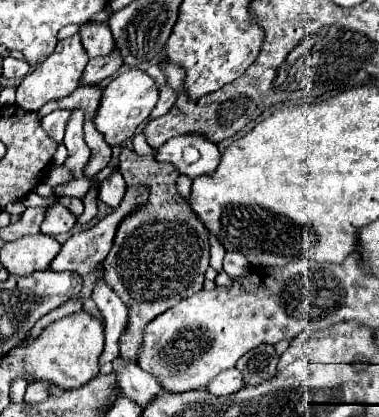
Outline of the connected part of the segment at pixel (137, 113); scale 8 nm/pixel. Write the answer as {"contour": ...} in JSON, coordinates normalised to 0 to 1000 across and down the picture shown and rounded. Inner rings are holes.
{"contour":[[[332,165],[280,204],[248,285],[253,309],[274,324],[285,348],[327,348],[327,338],[354,329],[359,309],[396,281],[396,266],[406,261],[412,242],[417,242],[412,194],[385,170]]]}

